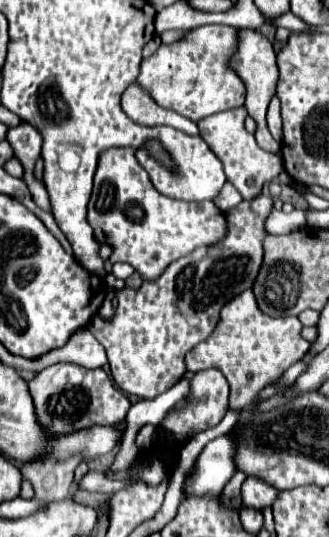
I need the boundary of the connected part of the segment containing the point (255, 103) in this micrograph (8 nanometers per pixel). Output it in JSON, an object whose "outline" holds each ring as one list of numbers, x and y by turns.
{"outline":[[239,29,239,45,237,45,237,51,229,59,229,65,231,65,231,69,235,69,239,79,245,83,245,89,247,89,245,109,247,109,249,117,253,117,257,123,255,139,258,145,267,152,277,154,281,144,271,137,267,123,265,123,267,105,269,105,271,97,275,95,275,81,279,77,279,71,275,65,275,51,273,51,271,41,267,41,267,37,263,37,255,29]]}

